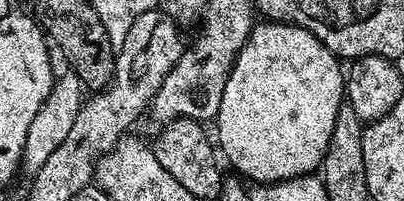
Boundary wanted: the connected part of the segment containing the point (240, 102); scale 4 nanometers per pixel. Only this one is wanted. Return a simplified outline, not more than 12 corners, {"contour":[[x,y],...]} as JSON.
{"contour":[[255,23],[217,147],[255,185],[319,171],[344,68],[306,28]]}

